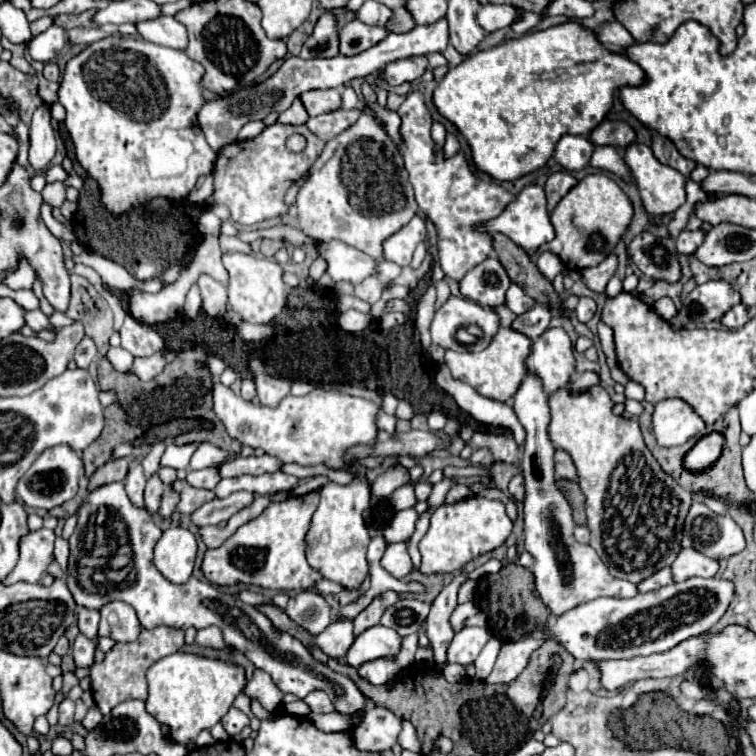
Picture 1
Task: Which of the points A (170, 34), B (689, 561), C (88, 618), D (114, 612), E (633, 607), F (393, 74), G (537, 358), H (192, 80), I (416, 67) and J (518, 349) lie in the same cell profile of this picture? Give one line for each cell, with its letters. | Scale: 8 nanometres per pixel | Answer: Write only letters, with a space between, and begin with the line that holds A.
A
B
C
D
E
F I
G
H
J

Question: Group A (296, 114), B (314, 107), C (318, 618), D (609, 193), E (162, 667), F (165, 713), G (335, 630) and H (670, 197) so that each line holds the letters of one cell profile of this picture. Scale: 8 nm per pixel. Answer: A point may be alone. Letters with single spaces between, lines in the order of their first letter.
A
B
C
D
E F
G
H

